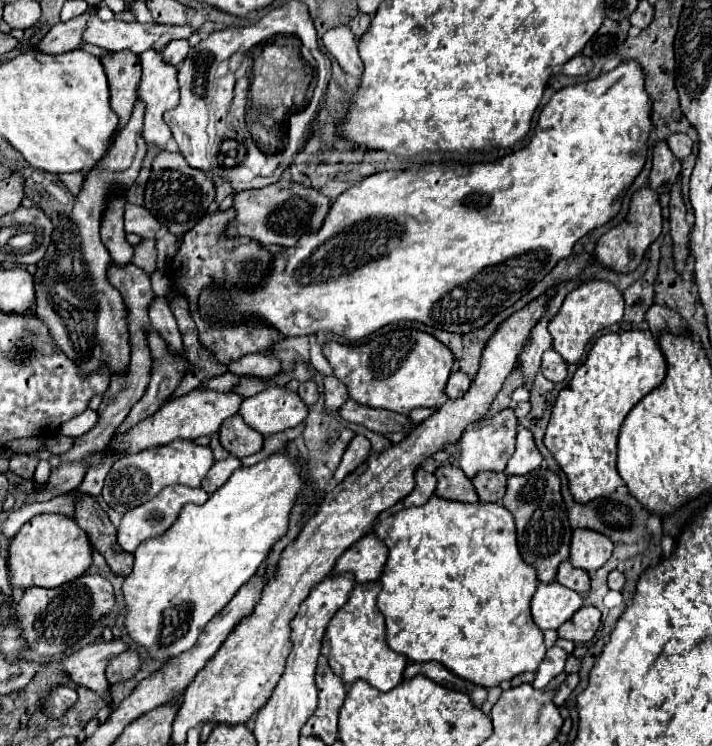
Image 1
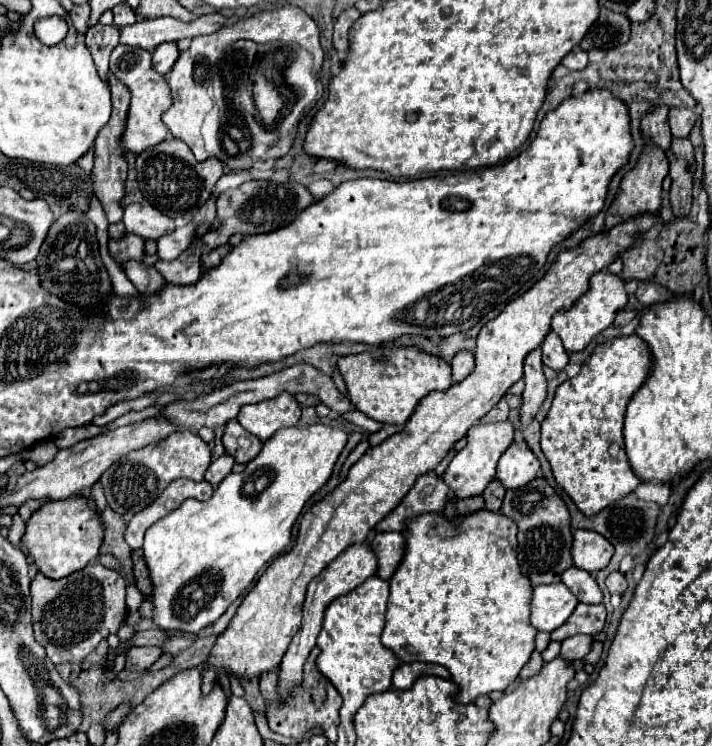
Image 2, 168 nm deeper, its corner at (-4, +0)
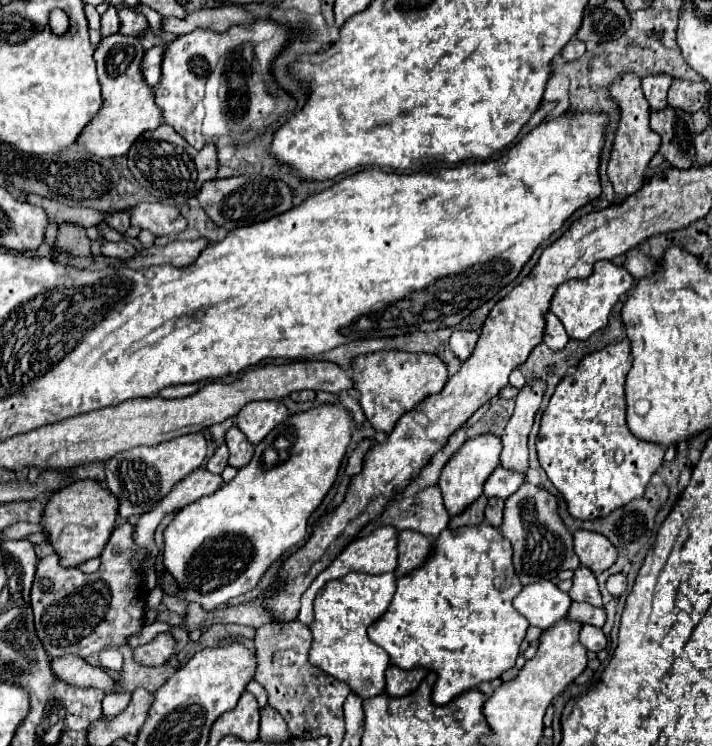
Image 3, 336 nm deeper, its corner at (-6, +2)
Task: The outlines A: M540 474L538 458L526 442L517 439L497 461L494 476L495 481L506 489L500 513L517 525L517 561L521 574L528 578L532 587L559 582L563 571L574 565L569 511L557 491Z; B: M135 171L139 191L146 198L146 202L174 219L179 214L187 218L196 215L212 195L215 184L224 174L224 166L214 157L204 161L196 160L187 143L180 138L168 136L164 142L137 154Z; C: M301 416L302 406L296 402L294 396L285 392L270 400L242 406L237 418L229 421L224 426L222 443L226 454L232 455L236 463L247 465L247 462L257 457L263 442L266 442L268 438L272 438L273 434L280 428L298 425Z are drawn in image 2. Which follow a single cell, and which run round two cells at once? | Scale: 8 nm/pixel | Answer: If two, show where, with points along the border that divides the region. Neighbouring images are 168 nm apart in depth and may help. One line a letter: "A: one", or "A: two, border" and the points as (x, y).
A: two, border (539, 475), (519, 487), (506, 489)
B: one
C: two, border (236, 418), (236, 421), (244, 429), (263, 441)

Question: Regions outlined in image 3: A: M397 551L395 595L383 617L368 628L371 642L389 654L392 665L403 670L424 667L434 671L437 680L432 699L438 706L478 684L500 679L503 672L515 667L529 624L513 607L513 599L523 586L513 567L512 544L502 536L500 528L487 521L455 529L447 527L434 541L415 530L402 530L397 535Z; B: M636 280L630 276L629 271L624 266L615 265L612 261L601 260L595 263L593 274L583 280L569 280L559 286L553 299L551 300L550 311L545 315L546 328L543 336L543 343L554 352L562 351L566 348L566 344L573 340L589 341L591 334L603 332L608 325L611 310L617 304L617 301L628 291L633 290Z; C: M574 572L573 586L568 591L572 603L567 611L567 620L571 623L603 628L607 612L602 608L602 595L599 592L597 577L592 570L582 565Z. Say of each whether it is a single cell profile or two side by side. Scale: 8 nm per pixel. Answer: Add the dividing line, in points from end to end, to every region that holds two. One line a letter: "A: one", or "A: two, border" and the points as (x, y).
A: two, border (434, 541), (426, 558), (417, 567), (396, 579)
B: two, border (549, 311), (561, 322), (566, 334), (570, 338)
C: two, border (572, 601), (582, 601), (601, 607)

